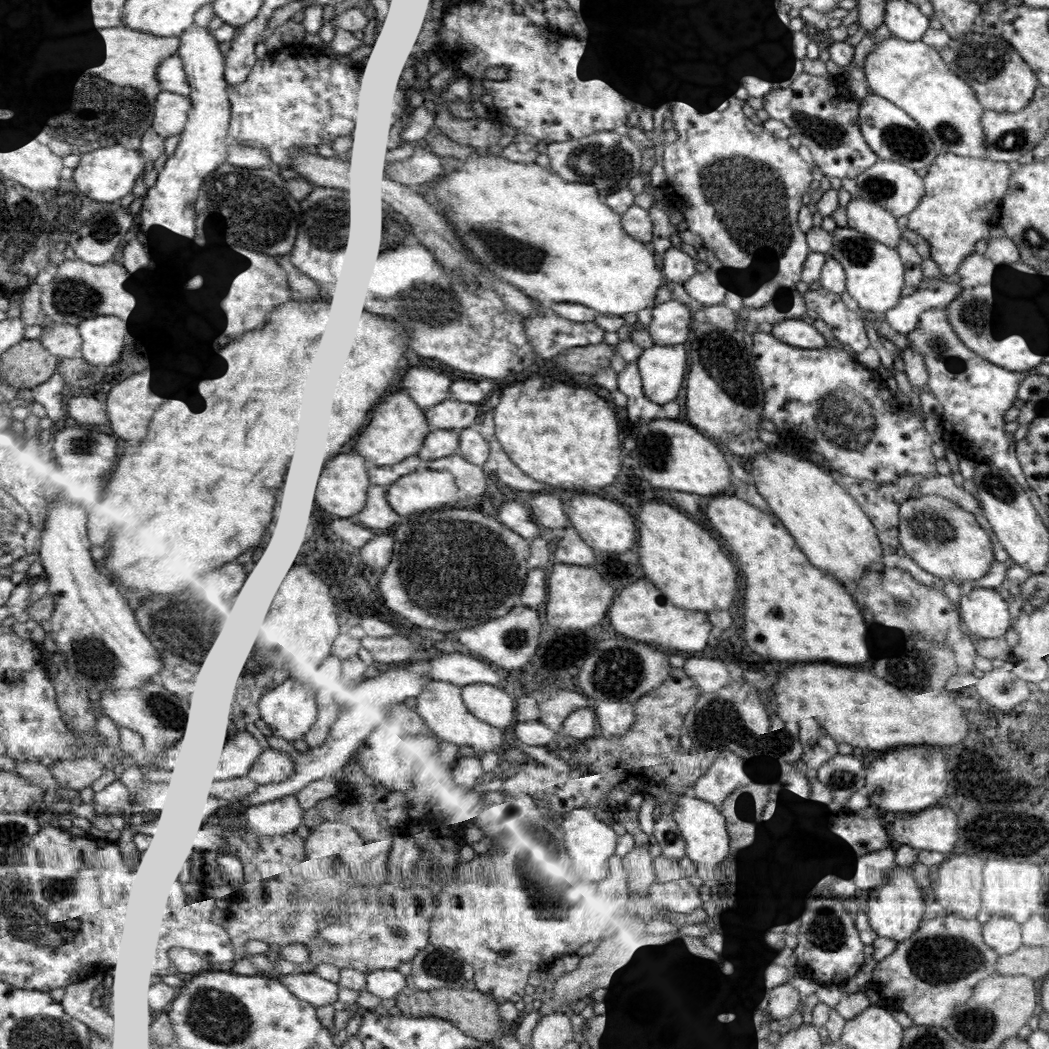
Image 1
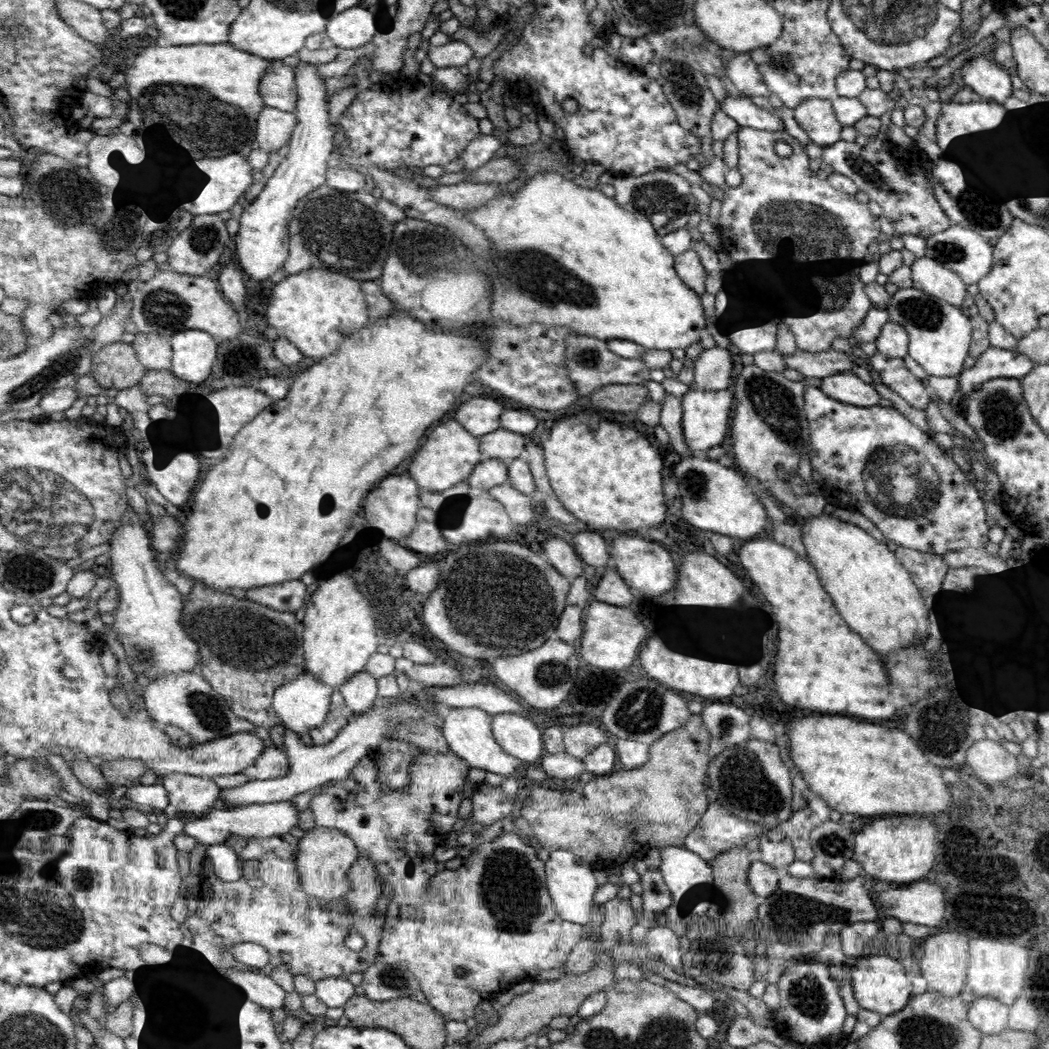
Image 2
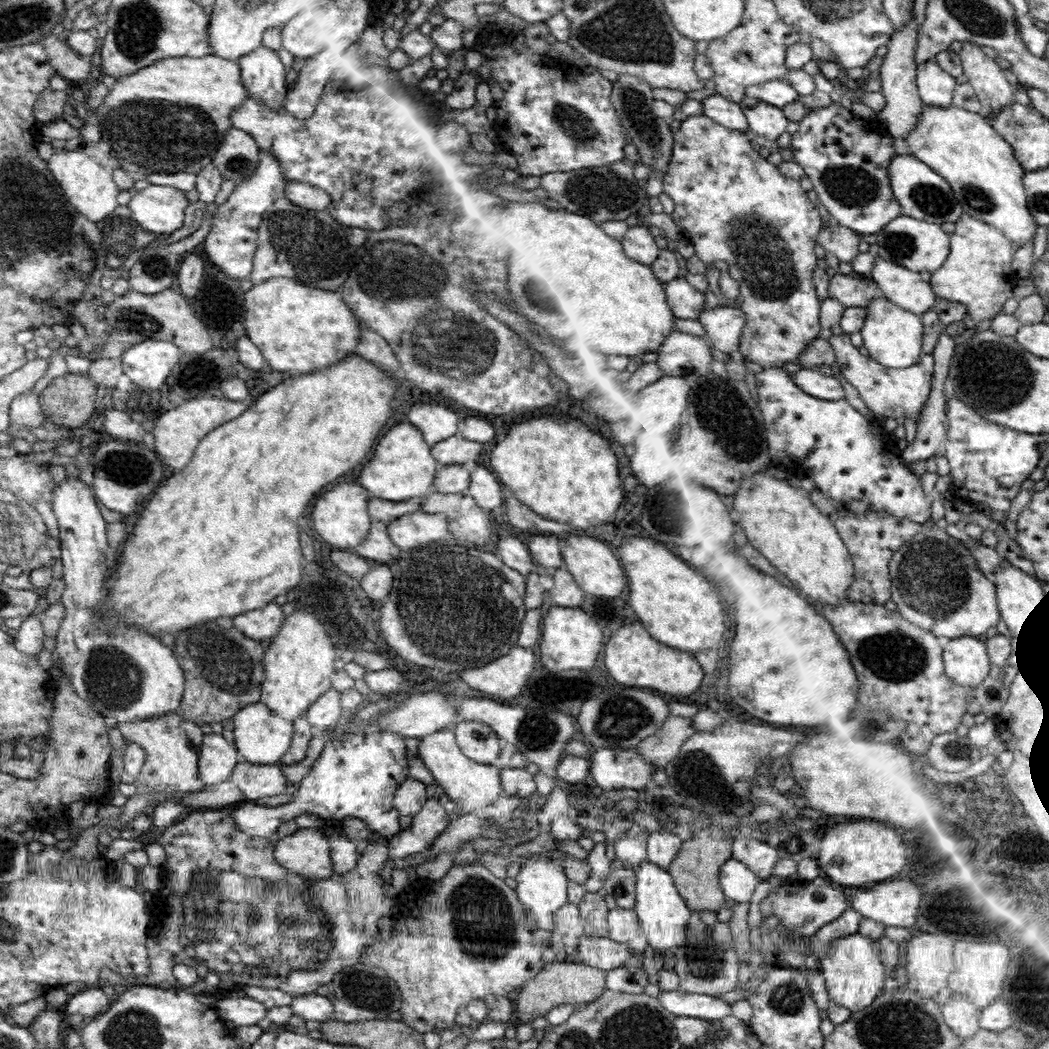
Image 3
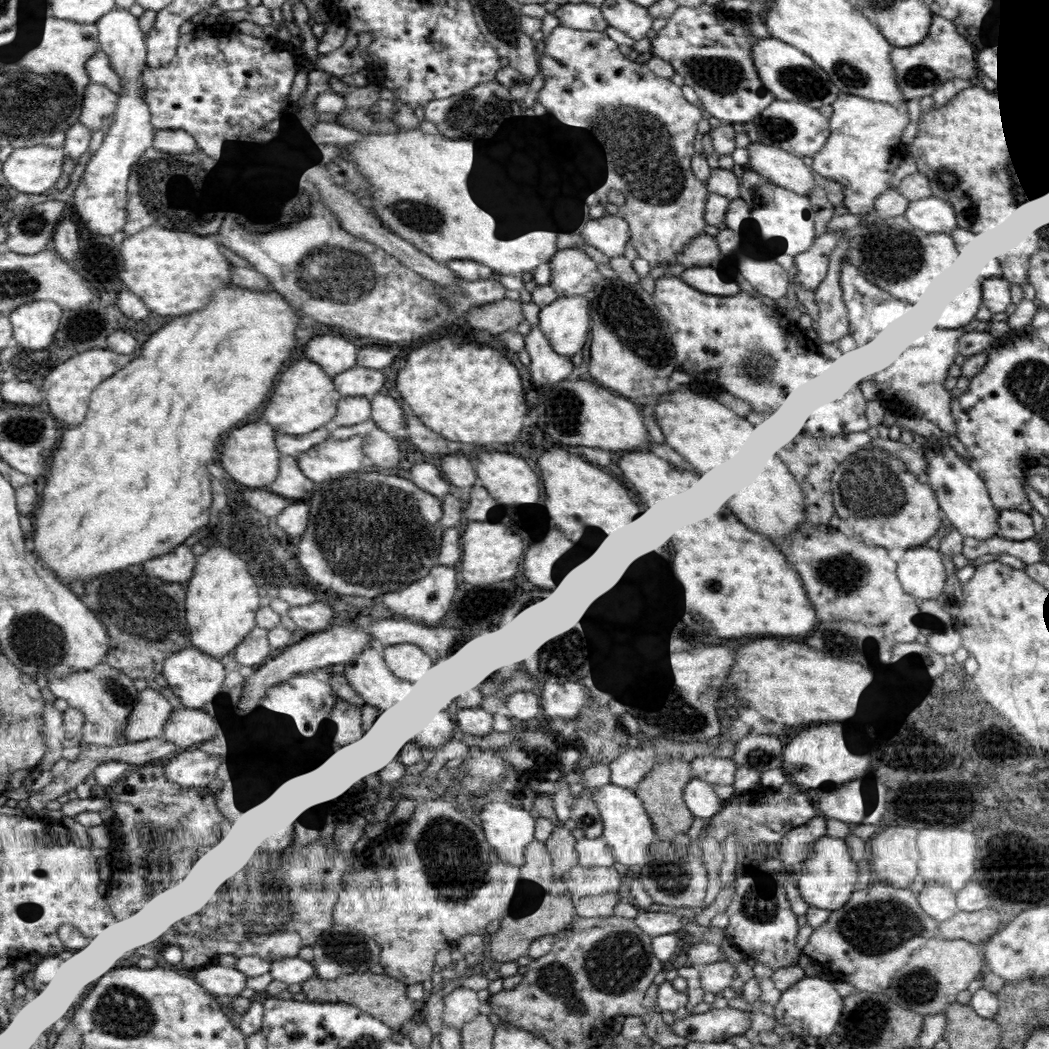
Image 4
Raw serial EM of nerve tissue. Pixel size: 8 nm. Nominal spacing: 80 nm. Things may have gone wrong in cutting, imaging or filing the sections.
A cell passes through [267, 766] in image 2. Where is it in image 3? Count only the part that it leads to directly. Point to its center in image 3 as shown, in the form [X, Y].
[258, 781]

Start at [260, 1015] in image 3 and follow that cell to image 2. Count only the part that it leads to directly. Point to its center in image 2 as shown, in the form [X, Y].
[259, 988]

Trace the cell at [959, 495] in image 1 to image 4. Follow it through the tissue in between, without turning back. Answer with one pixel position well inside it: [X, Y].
[914, 462]

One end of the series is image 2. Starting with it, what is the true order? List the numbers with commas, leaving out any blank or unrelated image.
2, 1, 4, 3

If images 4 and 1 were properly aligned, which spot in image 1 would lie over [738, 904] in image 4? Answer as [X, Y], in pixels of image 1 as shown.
[810, 929]

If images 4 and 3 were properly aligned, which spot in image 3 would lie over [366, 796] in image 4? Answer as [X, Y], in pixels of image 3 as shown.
[402, 842]

